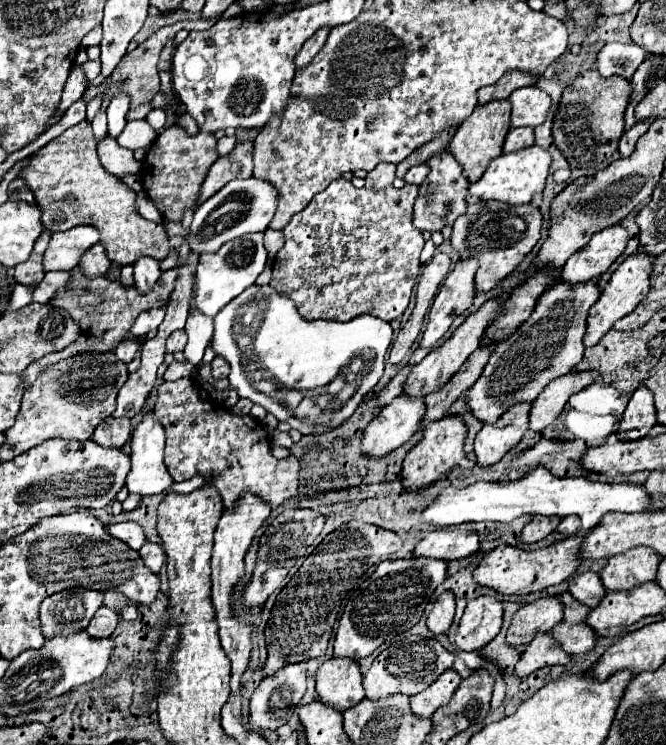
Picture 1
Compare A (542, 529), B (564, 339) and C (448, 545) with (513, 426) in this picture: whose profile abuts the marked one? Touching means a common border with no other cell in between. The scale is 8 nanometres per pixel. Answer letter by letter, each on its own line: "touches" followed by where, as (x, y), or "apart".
A: apart
B: touches (506, 410)
C: apart

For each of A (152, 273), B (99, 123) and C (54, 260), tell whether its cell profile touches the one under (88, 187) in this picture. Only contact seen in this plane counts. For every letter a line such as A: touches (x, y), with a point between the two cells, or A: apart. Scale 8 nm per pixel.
A: touches (147, 256)
B: touches (93, 132)
C: touches (81, 224)

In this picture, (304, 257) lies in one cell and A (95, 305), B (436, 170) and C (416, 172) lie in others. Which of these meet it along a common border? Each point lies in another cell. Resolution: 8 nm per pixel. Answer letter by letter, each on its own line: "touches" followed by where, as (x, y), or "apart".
A: apart
B: touches (412, 212)
C: touches (412, 183)

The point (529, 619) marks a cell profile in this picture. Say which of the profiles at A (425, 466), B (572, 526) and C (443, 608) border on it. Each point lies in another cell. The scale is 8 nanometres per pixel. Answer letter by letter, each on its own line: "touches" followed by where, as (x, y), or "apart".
A: apart
B: apart
C: apart

